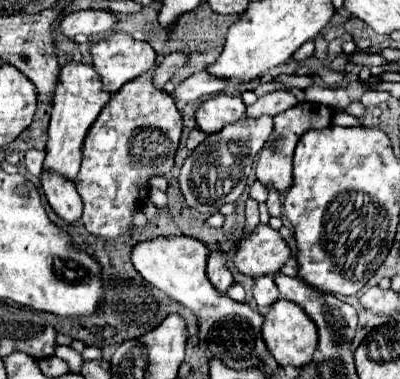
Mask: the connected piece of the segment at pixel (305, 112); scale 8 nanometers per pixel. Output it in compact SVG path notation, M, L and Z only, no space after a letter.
M298 104L296 108L290 108L288 112L282 112L274 118L274 132L260 150L256 176L266 188L274 188L278 192L286 192L292 186L292 154L294 146L300 140L300 136L312 128L326 128L332 120L332 110L326 106L314 106L314 104Z

